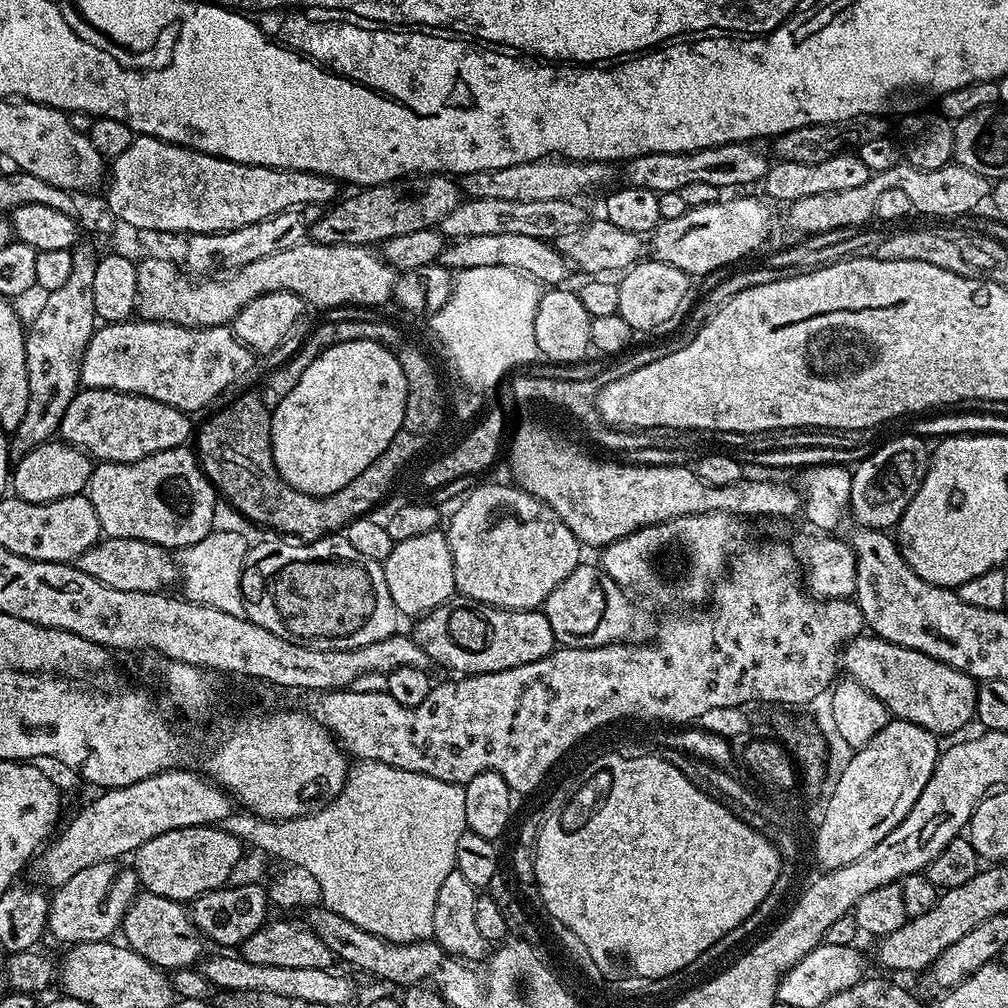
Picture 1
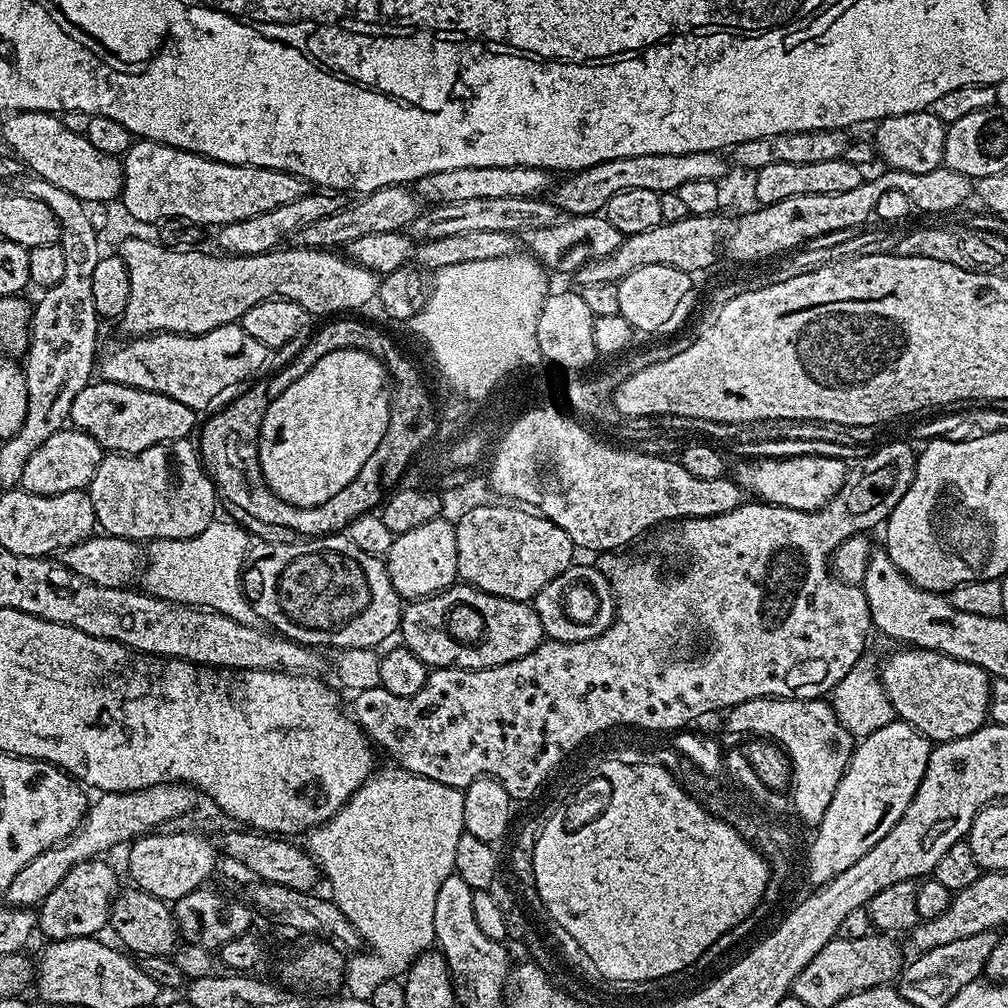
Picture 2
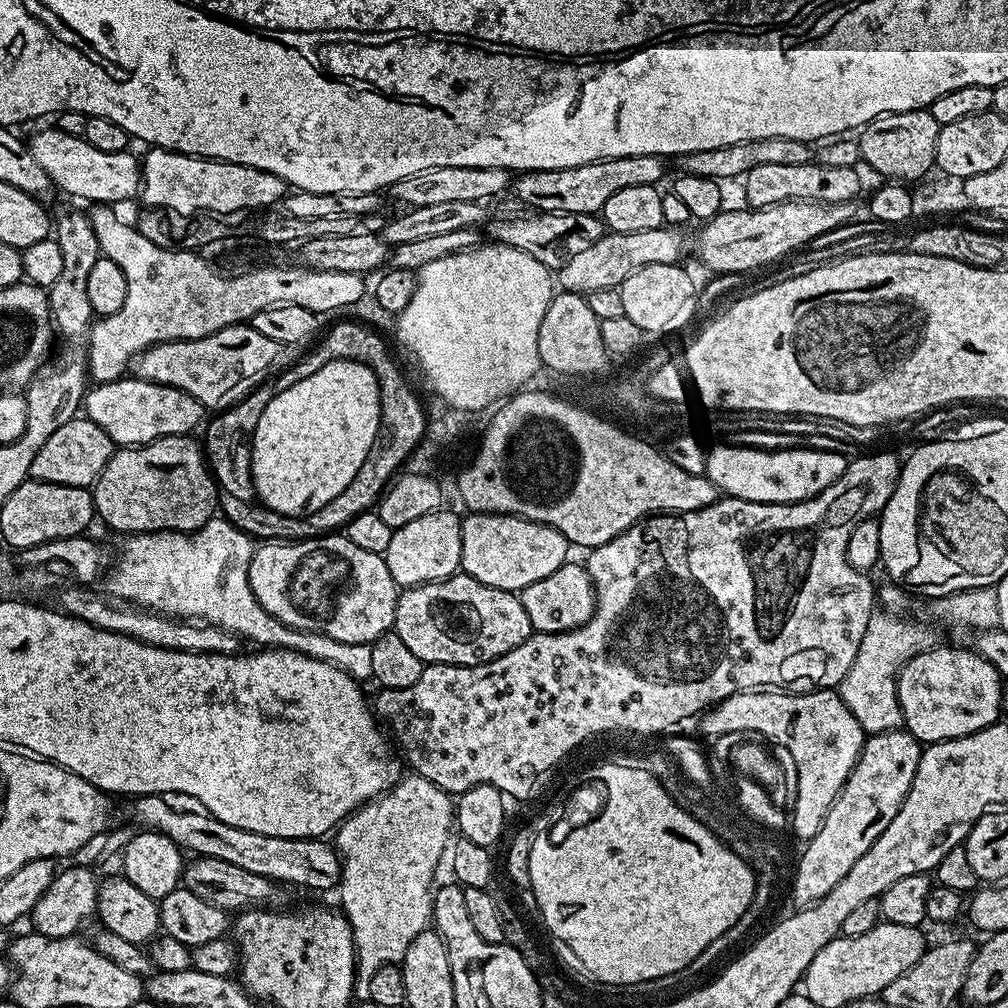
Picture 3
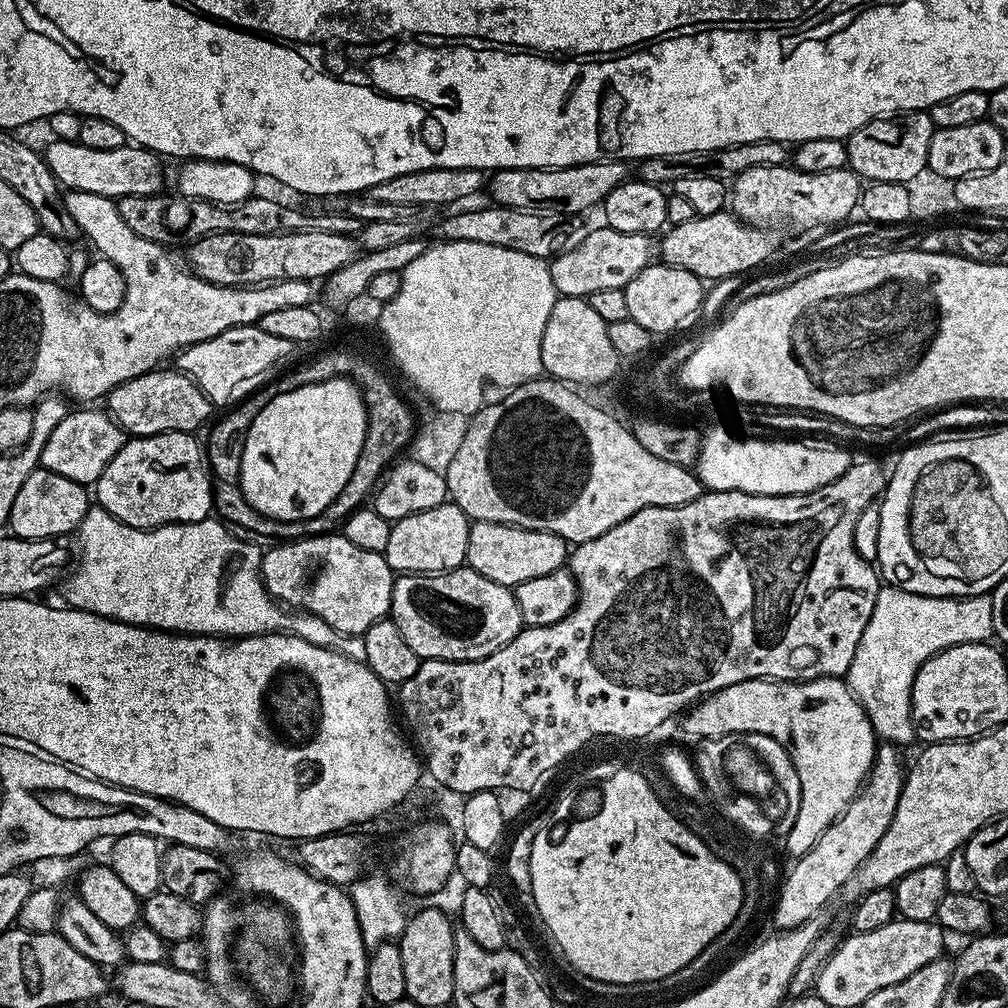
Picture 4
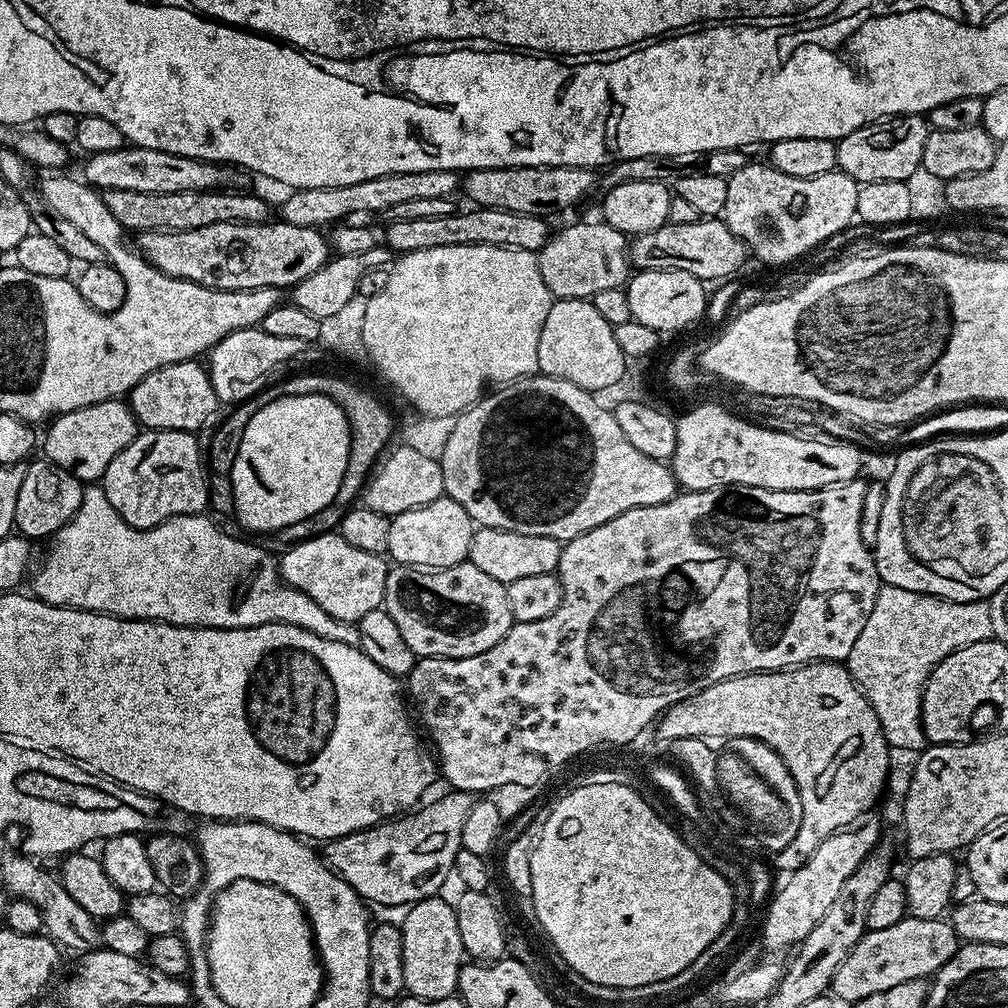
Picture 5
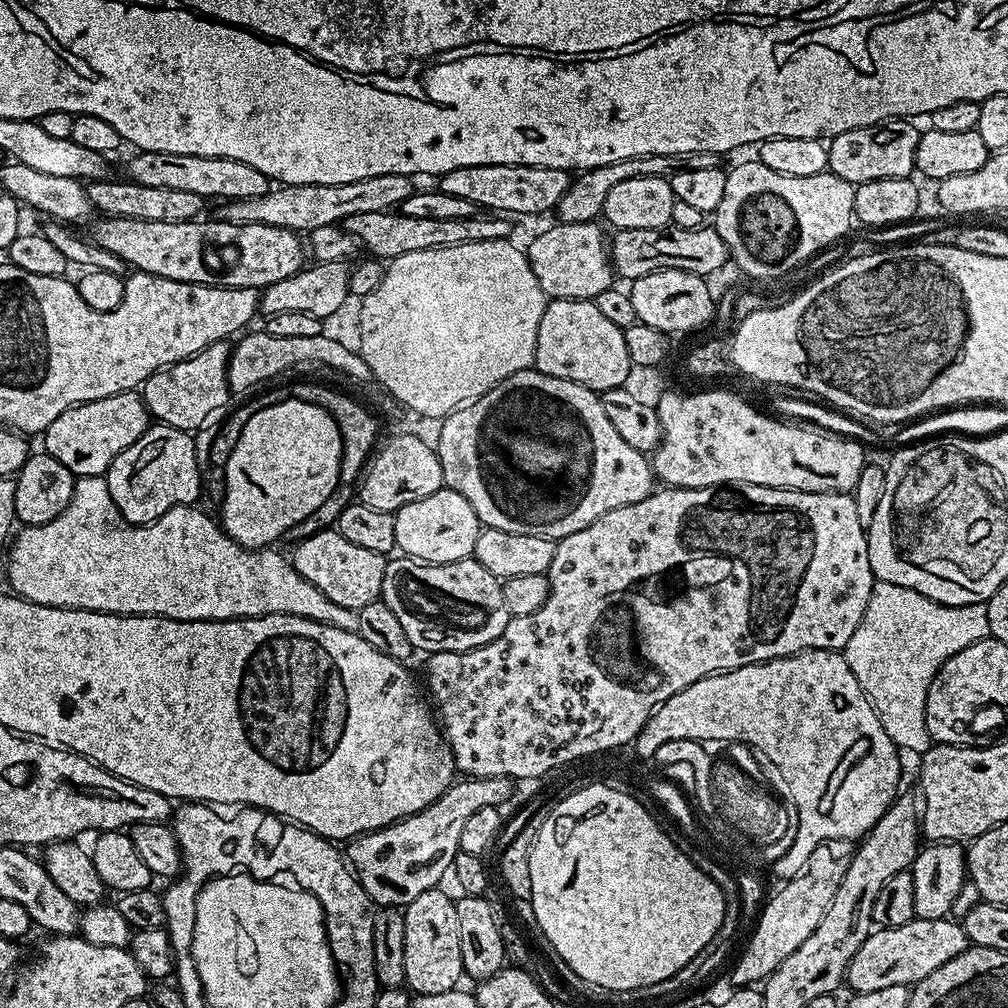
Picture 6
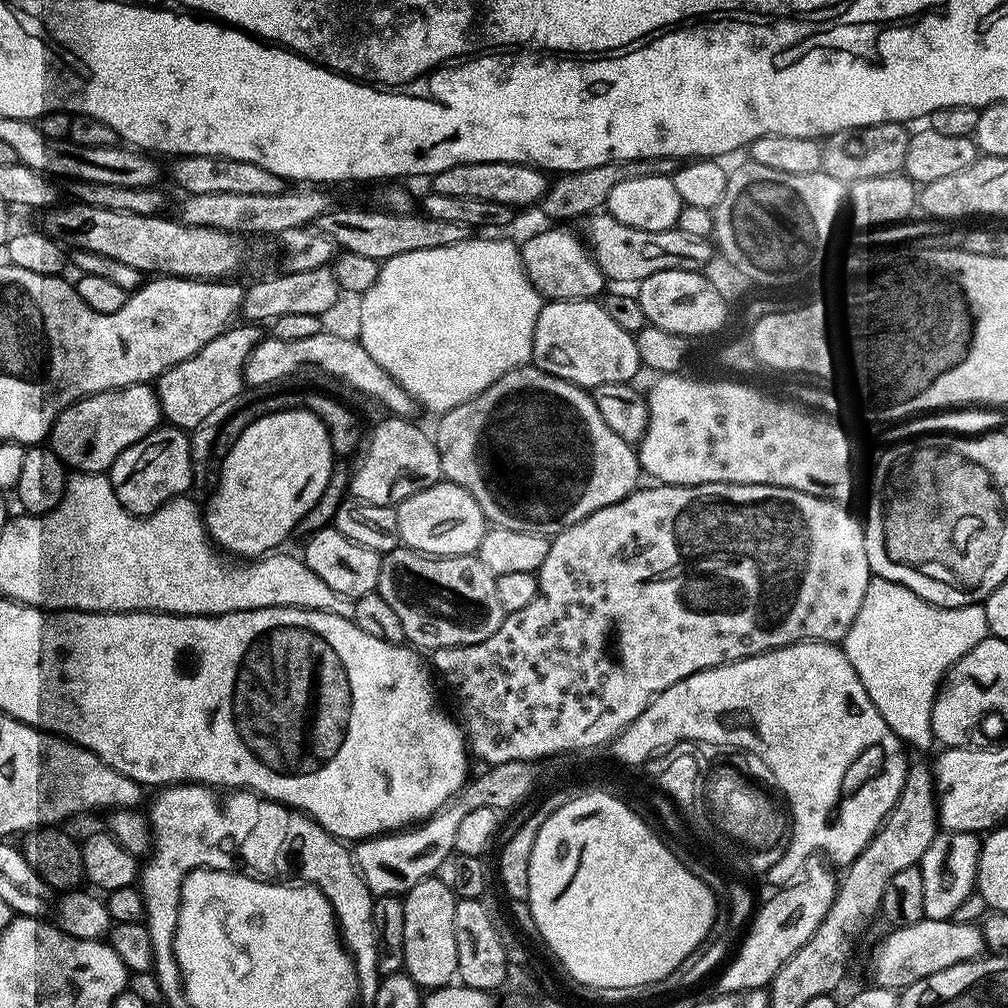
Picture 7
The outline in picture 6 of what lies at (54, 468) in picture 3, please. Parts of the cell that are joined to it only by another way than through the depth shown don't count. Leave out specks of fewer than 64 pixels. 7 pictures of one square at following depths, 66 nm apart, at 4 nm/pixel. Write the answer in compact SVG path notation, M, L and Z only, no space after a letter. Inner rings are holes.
M139 391L119 392L110 398L98 398L58 414L54 422L42 433L43 451L50 453L66 470L79 478L81 476L104 476L108 467L150 426L148 407Z

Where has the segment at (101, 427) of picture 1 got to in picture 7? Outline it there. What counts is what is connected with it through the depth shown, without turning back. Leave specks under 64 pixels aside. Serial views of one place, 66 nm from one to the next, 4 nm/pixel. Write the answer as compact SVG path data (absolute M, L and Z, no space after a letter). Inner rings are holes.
M240 322L224 329L218 338L206 342L190 358L167 368L156 377L154 387L160 403L160 415L173 428L193 430L207 420L222 402L239 397L245 391L244 363L250 350L258 346L262 332L251 322ZM237 327L237 328L236 328ZM243 390L243 391L242 391Z

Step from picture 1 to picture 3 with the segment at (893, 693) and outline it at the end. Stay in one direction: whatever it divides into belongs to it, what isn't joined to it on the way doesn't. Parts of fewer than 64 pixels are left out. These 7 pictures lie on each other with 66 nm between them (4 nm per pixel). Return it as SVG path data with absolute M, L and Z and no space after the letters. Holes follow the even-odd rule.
M929 646L914 658L905 660L899 674L896 675L896 693L904 715L903 727L924 746L969 736L997 723L1002 716L1000 703L1004 687L999 670L968 646L965 648Z

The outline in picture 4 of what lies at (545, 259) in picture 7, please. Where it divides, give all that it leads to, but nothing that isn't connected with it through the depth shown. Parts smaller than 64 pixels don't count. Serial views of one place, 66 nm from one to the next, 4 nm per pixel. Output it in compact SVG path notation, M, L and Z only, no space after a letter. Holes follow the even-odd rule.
M607 226L599 227L573 248L565 247L551 257L548 268L560 296L587 298L594 294L594 290L624 289L643 268L653 263L654 240L651 235L626 234Z

